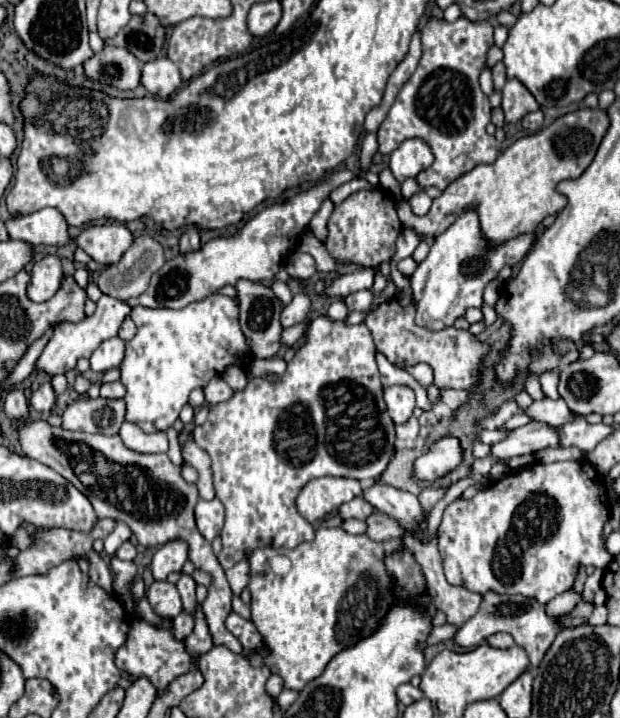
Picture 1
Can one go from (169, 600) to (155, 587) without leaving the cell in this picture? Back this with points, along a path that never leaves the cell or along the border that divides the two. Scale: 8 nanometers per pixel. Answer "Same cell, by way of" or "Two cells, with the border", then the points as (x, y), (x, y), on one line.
Same cell, by way of (158, 594)

